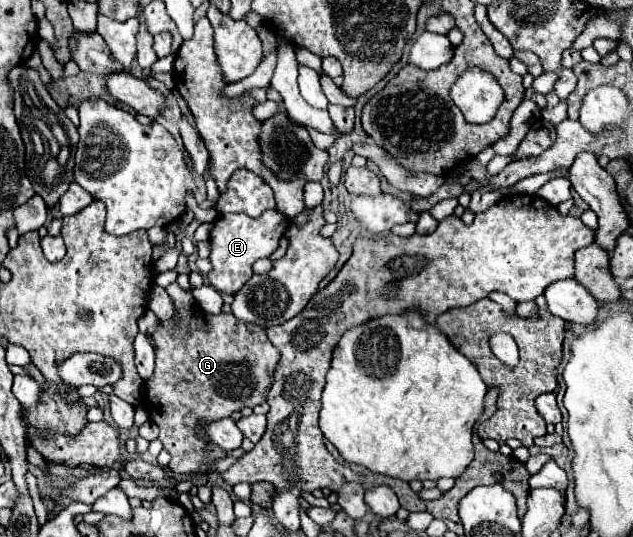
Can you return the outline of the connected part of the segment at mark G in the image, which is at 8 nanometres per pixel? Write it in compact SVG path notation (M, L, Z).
M177 282L169 284L167 292L173 300L176 312L169 320L159 322L159 328L153 334L153 346L157 354L155 374L153 380L147 380L143 384L143 396L149 404L151 420L161 430L159 440L163 442L163 448L171 454L169 468L175 474L213 474L213 462L225 458L227 452L205 438L205 426L209 422L229 418L233 412L241 412L245 406L255 408L257 404L265 402L263 394L267 396L271 388L273 370L279 362L279 350L269 342L265 328L257 324L245 324L233 314L225 312L217 316L200 312L191 292L183 290Z

